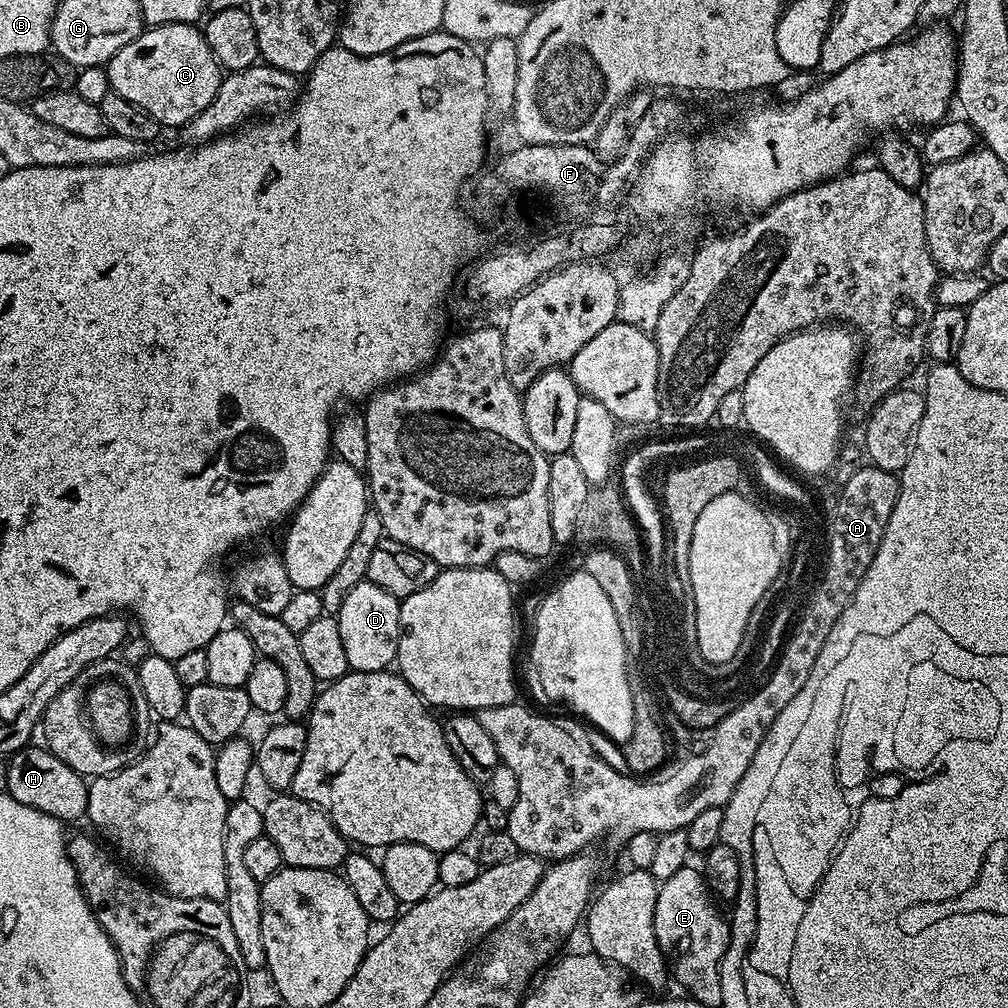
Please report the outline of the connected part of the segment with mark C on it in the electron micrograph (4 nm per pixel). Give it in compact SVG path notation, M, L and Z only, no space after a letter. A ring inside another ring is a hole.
M196 24L145 27L138 38L108 59L106 69L111 91L146 110L165 129L173 130L191 122L214 102L222 79L221 66Z

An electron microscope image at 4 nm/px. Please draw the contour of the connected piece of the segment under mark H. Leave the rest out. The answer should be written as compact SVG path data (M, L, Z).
M29 746L19 748L18 751L7 757L8 795L13 796L22 806L30 806L34 810L42 810L42 814L50 814L61 822L76 820L88 811L89 781L78 775L62 758L58 758L47 747Z

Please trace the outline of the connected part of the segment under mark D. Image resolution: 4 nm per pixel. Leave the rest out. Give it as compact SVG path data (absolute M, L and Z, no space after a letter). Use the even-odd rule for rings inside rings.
M365 578L350 590L350 594L346 594L346 602L342 602L336 621L338 630L342 630L342 647L346 649L346 662L351 671L383 672L395 665L400 641L400 601L394 594L382 590L382 586L374 586Z

